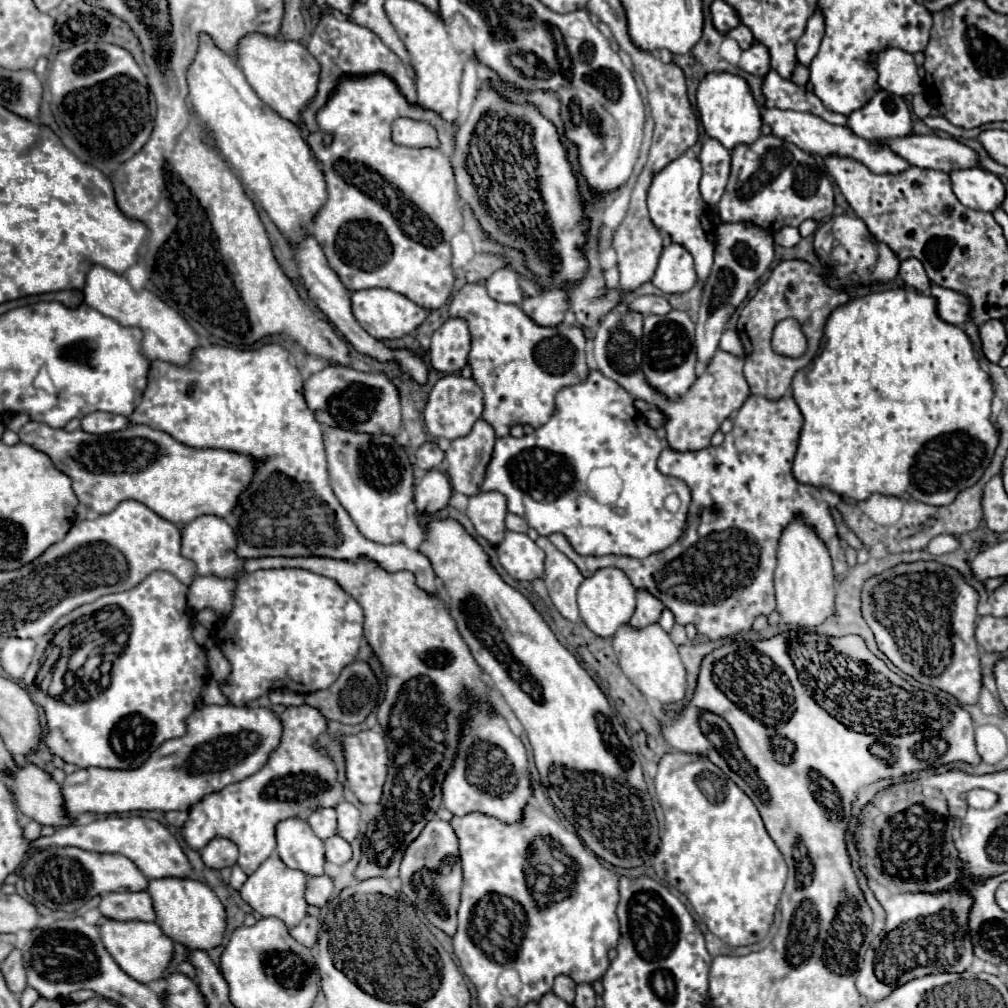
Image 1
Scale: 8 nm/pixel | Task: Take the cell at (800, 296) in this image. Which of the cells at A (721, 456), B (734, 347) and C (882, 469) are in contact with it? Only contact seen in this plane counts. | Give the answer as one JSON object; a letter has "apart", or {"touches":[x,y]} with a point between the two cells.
{"A":{"touches":[769,399]},"B":{"touches":[740,340]},"C":{"touches":[820,345]}}

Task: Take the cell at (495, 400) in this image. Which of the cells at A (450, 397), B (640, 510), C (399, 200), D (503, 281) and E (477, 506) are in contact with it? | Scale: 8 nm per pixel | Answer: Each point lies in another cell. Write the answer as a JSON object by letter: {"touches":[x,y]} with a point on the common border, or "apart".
{"A":{"touches":[482,394]},"B":{"touches":[557,395]},"C":{"touches":[452,296]},"D":{"touches":[496,299]},"E":"apart"}

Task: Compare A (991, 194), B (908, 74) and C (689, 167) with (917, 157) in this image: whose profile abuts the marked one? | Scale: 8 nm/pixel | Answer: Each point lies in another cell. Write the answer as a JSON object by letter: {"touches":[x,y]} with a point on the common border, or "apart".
{"A":{"touches":[965,168]},"B":"apart","C":"apart"}

